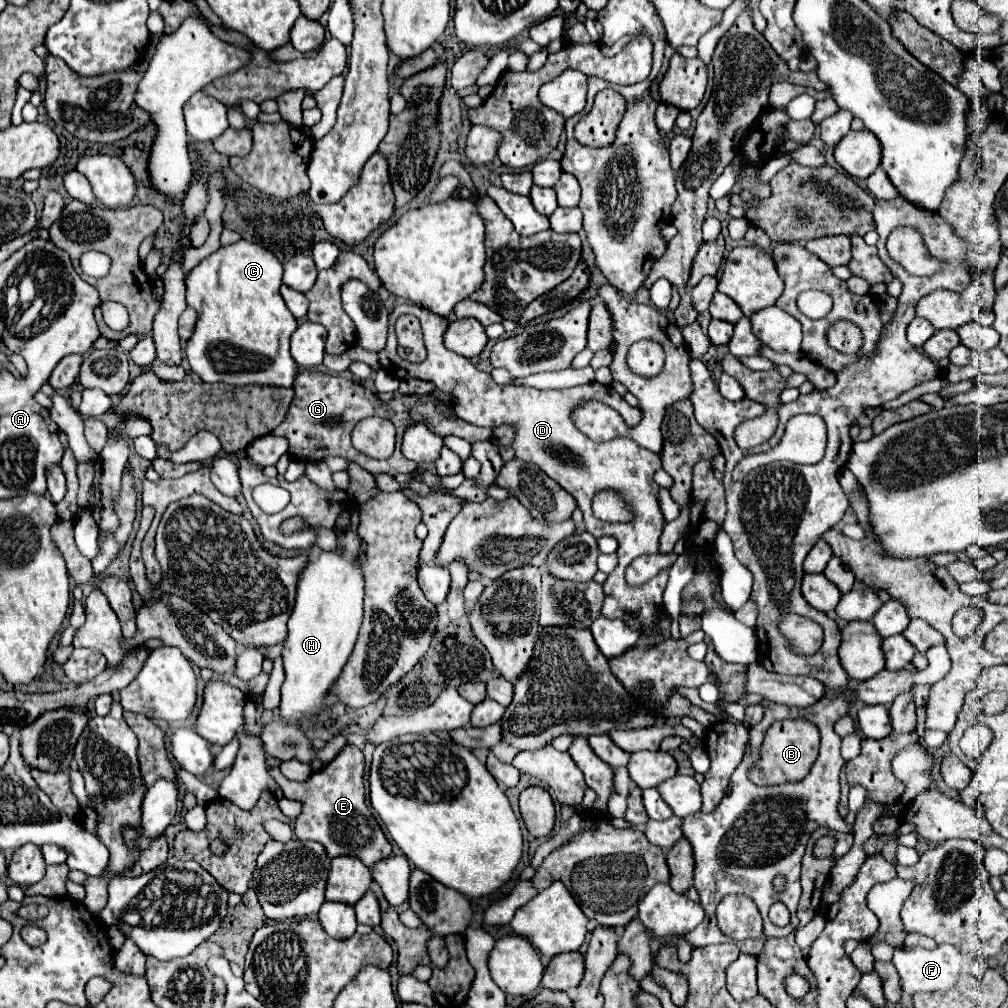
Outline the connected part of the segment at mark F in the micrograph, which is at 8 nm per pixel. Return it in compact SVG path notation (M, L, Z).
M898 945L894 949L894 959L892 963L898 969L900 981L902 981L902 989L906 995L914 995L918 991L948 991L956 985L960 973L967 966L962 957L962 953L954 947L954 945L936 945L934 949L924 949L924 947L906 947L906 945Z

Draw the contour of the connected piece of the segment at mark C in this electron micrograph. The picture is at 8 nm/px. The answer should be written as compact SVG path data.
M240 239L238 243L232 243L228 247L220 247L218 251L214 251L210 257L202 259L192 271L190 275L186 277L186 301L190 307L196 309L198 313L198 323L196 323L196 331L194 335L188 339L186 343L186 357L188 357L188 363L192 367L192 371L202 379L202 381L208 381L208 383L216 383L216 381L222 381L222 383L228 383L228 385L274 385L274 387L292 387L294 379L296 379L296 373L298 373L298 365L296 361L292 359L290 355L290 335L296 331L298 323L294 319L294 315L288 311L282 295L280 295L280 285L282 285L282 265L280 261L268 251L268 249L262 249L260 245L252 243L252 241L246 241L246 239Z

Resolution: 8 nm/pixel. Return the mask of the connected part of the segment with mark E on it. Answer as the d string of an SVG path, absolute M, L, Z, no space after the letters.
M346 745L340 753L318 773L312 773L304 782L291 781L282 775L278 767L268 769L270 777L282 789L284 797L304 803L302 813L294 821L294 833L298 839L310 839L324 845L328 857L350 855L358 857L366 867L372 867L382 857L390 857L392 845L384 837L380 825L372 817L364 797L364 755L358 747Z

